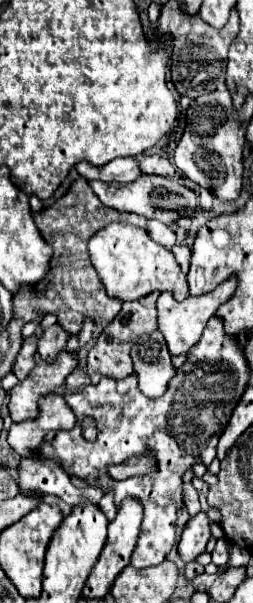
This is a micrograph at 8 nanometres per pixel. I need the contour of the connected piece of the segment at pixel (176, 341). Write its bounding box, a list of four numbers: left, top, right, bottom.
[157,276,237,356]

